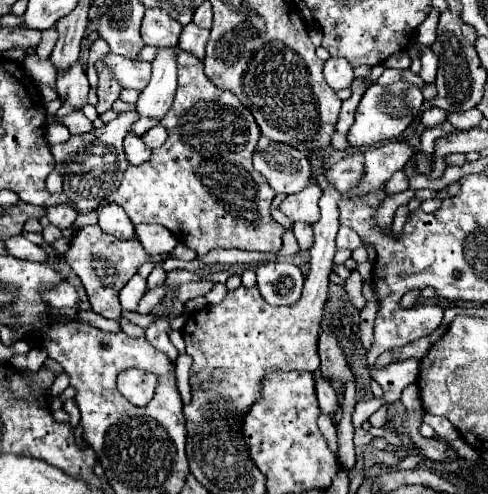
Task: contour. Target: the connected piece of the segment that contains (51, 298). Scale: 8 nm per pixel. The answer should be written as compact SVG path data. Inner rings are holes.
M60 283L60 287L52 287L52 291L48 291L48 295L44 295L44 301L50 305L50 307L76 307L78 303L78 295L76 295L76 289L70 285L70 283Z

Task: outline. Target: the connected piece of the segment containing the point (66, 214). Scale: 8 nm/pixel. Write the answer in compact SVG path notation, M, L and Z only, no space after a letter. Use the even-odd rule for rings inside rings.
M58 205L58 207L48 207L48 215L52 225L56 225L58 229L66 229L66 227L72 227L74 219L78 217L76 211L68 205Z

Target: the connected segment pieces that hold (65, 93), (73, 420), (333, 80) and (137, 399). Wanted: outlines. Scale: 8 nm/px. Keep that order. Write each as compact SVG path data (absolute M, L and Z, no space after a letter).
M76 61L72 67L68 67L68 71L60 71L56 91L58 91L62 103L68 103L76 109L82 109L86 105L88 79L86 79L86 71L80 61Z
M72 398L67 400L63 405L63 409L65 409L65 411L69 414L69 423L72 429L74 429L80 422L80 411L74 399Z
M330 57L326 63L324 63L324 79L326 83L334 89L334 91L340 91L340 89L346 89L352 85L354 81L354 73L352 73L352 65L342 59L342 57Z
M128 369L122 371L116 381L118 391L136 407L144 407L150 403L156 385L158 385L156 375L142 371L128 371Z

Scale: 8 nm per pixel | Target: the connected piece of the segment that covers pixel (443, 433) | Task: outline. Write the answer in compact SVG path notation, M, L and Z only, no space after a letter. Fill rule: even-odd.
M424 413L424 421L436 431L436 435L440 435L440 437L444 437L448 441L460 437L458 431L456 431L456 427L446 417L440 417L440 415L436 417L436 415L430 415L430 413Z

